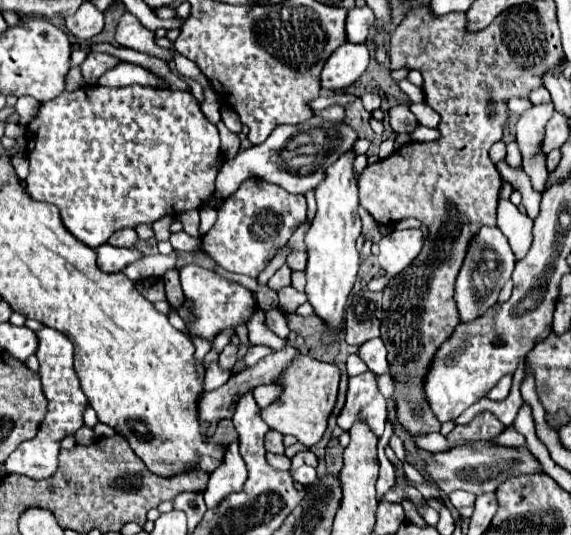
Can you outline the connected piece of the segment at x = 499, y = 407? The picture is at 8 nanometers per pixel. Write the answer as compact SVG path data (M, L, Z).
M525 356L520 358L518 368L513 375L510 394L508 394L506 400L502 400L502 402L492 402L492 400L488 400L488 398L482 398L482 400L478 400L477 403L467 408L455 420L456 424L467 424L473 417L478 415L478 413L488 411L492 412L504 426L510 426L510 424L514 422L514 418L516 418L516 414L518 414L522 402L524 402L520 393L520 386L524 376L524 362Z

